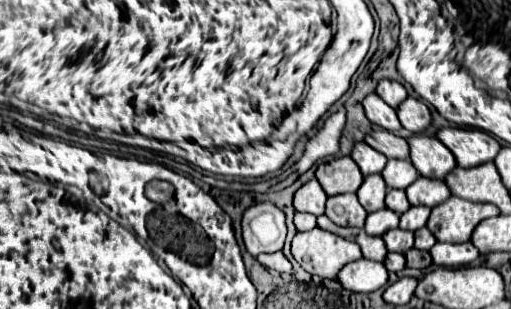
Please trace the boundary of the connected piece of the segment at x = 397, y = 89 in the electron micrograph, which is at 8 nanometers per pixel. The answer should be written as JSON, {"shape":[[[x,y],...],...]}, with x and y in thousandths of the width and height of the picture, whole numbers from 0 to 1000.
{"shape":[[[746,256],[746,262],[738,269],[734,301],[738,301],[761,346],[769,346],[769,353],[796,314],[793,282],[789,282],[785,269],[777,269],[777,262],[765,262],[765,256]]]}

